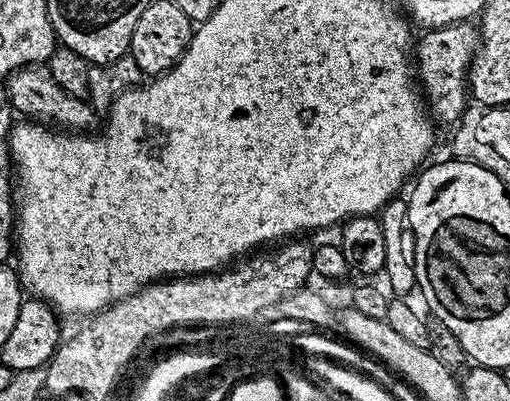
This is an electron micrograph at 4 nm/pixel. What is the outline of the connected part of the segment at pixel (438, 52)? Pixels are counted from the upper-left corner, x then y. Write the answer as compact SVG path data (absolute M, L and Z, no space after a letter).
M458 23L442 29L430 29L420 35L421 42L418 45L416 42L415 45L415 61L416 64L417 61L421 64L419 89L427 102L428 112L438 122L439 120L456 122L465 116L471 105L469 64L481 43L478 26L473 23Z

